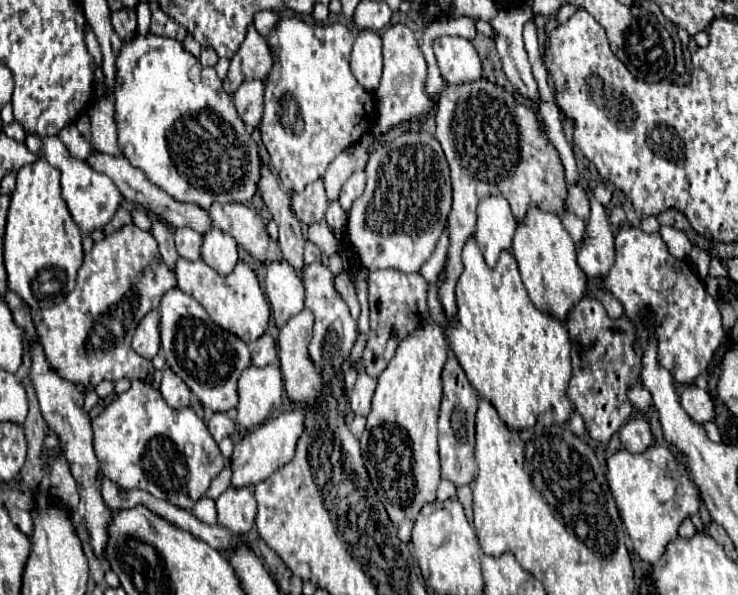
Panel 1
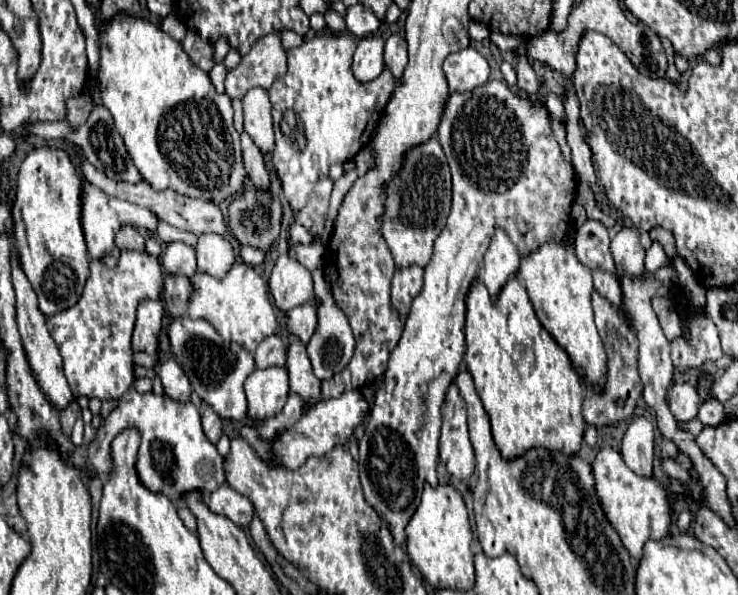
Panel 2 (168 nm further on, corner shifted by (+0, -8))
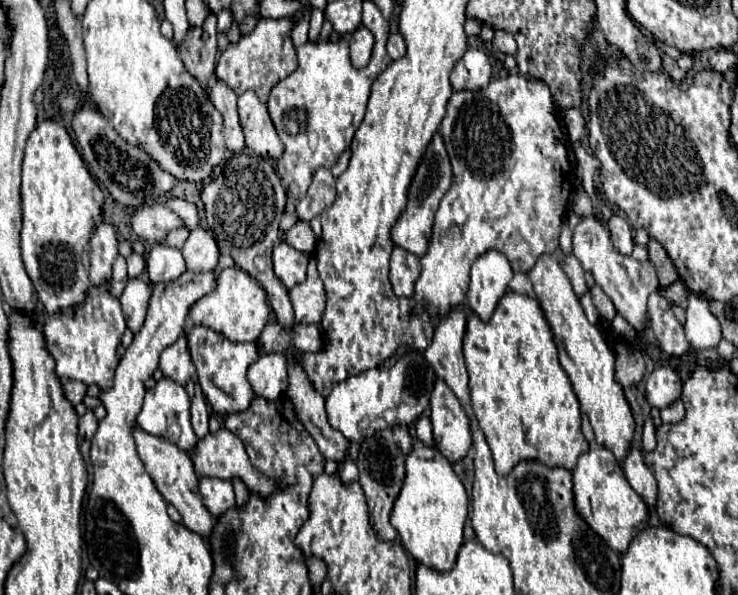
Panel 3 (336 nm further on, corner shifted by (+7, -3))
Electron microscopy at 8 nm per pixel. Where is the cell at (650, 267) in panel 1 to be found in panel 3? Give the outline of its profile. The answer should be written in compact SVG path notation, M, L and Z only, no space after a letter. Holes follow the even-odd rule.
M613 214L607 224L609 224L609 234L611 234L613 246L615 246L621 254L629 256L631 250L633 250L633 236L631 236L631 228L629 228L629 224L625 222L625 218Z

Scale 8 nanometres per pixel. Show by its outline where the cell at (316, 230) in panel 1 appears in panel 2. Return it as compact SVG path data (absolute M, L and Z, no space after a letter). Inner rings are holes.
M292 223L292 227L290 227L290 243L304 243L306 245L310 241L314 241L314 237L302 225Z

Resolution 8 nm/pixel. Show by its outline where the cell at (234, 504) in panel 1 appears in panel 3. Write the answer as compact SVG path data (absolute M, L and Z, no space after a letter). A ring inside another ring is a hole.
M199 478L199 494L203 498L205 508L213 516L221 516L225 510L235 506L235 494L229 480L223 478Z

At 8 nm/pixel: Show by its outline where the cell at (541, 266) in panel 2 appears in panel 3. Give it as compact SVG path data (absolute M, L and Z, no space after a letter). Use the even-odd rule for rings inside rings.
M543 254L535 268L529 272L529 278L533 282L533 290L537 294L537 300L551 324L555 344L559 348L559 360L563 370L567 372L573 390L579 398L581 410L589 416L593 432L595 432L595 442L599 446L609 448L619 464L623 464L623 456L631 452L631 442L635 434L635 420L629 408L629 402L623 394L621 384L615 380L615 356L609 350L607 342L599 334L597 326L593 326L587 318L585 312L579 304L579 298L575 296L571 282L567 274L561 268L561 262L557 256Z

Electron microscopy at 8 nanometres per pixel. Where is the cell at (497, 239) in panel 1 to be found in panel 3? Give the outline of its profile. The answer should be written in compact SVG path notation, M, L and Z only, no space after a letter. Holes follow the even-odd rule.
M495 250L477 258L471 266L471 282L467 290L467 306L481 320L489 320L497 302L505 296L507 284L513 278L509 260Z

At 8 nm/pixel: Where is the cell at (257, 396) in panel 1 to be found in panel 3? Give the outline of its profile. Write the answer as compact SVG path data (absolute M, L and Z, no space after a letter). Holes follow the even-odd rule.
M261 354L259 360L251 364L247 378L257 396L265 400L279 400L285 396L289 384L285 354Z

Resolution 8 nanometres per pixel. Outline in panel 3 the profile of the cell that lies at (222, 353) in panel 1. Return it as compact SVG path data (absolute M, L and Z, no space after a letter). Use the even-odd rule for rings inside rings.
M193 326L187 330L189 350L193 364L197 368L199 386L209 400L211 408L217 414L233 414L233 412L245 412L255 398L255 392L247 380L247 368L253 360L259 358L259 346L257 342L229 342L223 334L205 328L205 326Z

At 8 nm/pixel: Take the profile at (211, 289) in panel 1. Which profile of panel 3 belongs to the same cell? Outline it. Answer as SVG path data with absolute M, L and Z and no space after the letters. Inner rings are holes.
M227 268L219 274L215 290L191 306L189 318L195 324L203 324L225 334L231 342L255 342L269 320L269 304L265 290L255 278L241 268Z

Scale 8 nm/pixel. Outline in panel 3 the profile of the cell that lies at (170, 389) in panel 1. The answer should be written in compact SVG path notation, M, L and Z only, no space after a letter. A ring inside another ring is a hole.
M187 334L179 336L179 340L171 346L167 346L161 352L161 360L159 360L159 368L165 376L169 376L171 380L179 382L179 384L187 384L187 380L193 376L195 366L193 360L189 356L189 346L187 346Z

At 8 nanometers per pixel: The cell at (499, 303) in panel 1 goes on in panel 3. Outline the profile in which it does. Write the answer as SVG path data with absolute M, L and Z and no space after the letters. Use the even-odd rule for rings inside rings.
M507 292L499 300L489 322L481 322L477 314L469 314L467 332L463 340L463 354L469 372L473 414L493 452L495 470L499 472L499 476L507 476L507 472L511 472L511 468L519 460L539 460L549 468L575 468L577 458L589 450L589 442L581 432L579 400L573 392L569 376L559 364L553 332L541 310L541 304L535 298Z

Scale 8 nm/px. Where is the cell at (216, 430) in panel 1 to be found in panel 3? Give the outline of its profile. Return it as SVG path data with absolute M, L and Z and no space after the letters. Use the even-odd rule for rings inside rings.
M197 390L195 398L191 400L191 424L193 424L193 430L195 430L197 438L203 438L203 436L209 432L207 422L209 422L207 400L205 400L205 396Z

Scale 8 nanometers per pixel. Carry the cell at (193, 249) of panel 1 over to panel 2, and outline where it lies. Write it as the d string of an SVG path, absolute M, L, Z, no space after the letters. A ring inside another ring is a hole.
M182 241L170 243L166 247L162 265L164 265L166 273L190 277L190 275L196 273L196 251L190 245L182 243Z

